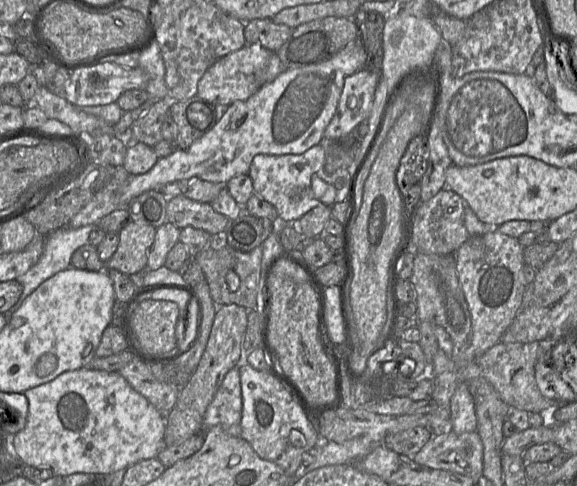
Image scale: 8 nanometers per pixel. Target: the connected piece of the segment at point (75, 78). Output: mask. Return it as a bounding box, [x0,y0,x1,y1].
[64,62,149,107]

